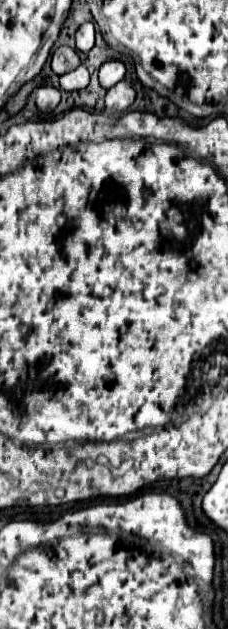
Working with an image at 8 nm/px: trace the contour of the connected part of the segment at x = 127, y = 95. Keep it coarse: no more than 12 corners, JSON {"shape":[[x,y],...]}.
{"shape":[[125,80],[107,90],[105,110],[125,112],[135,90]]}

